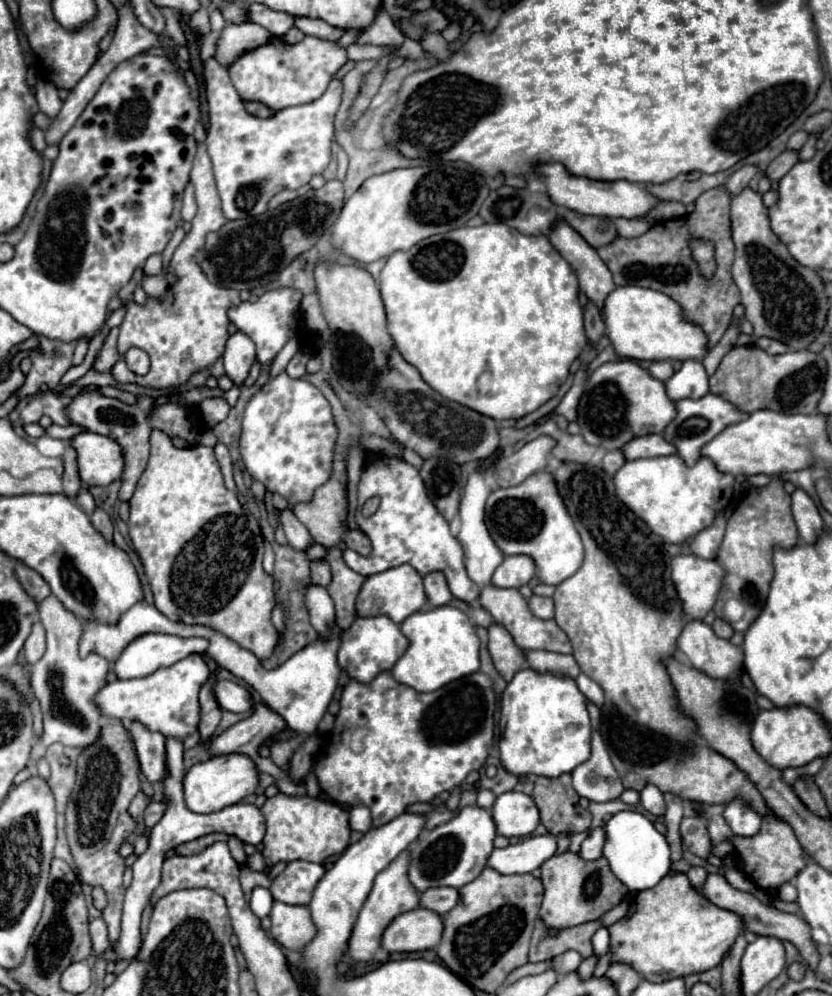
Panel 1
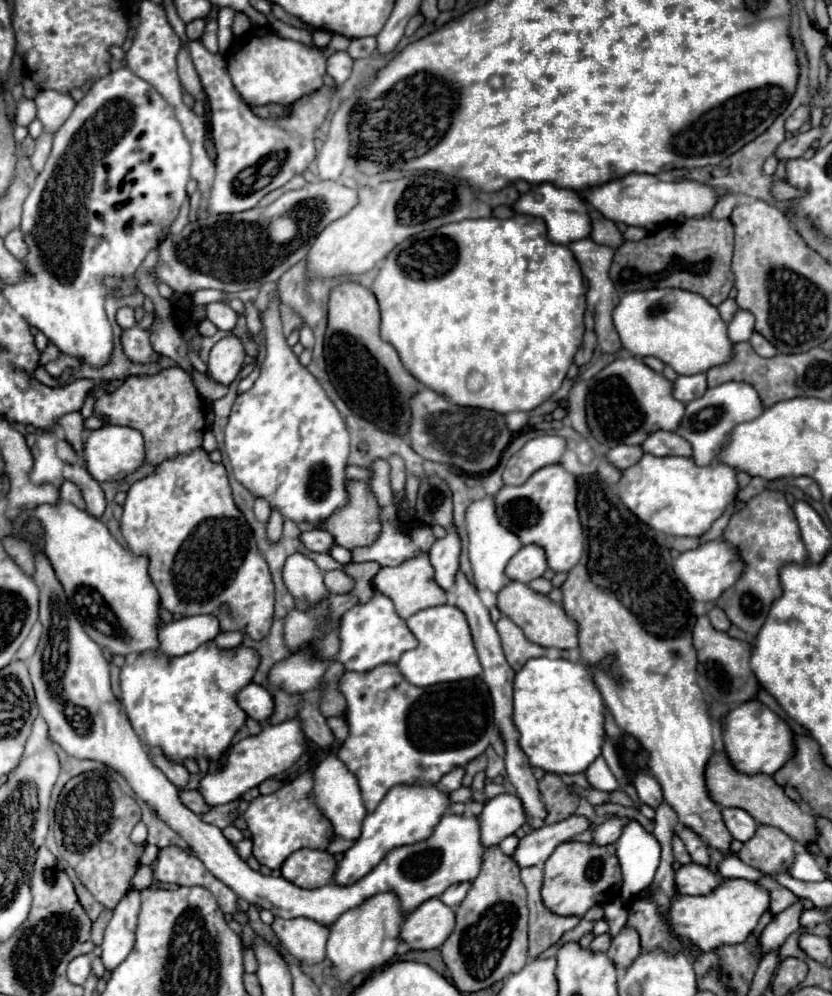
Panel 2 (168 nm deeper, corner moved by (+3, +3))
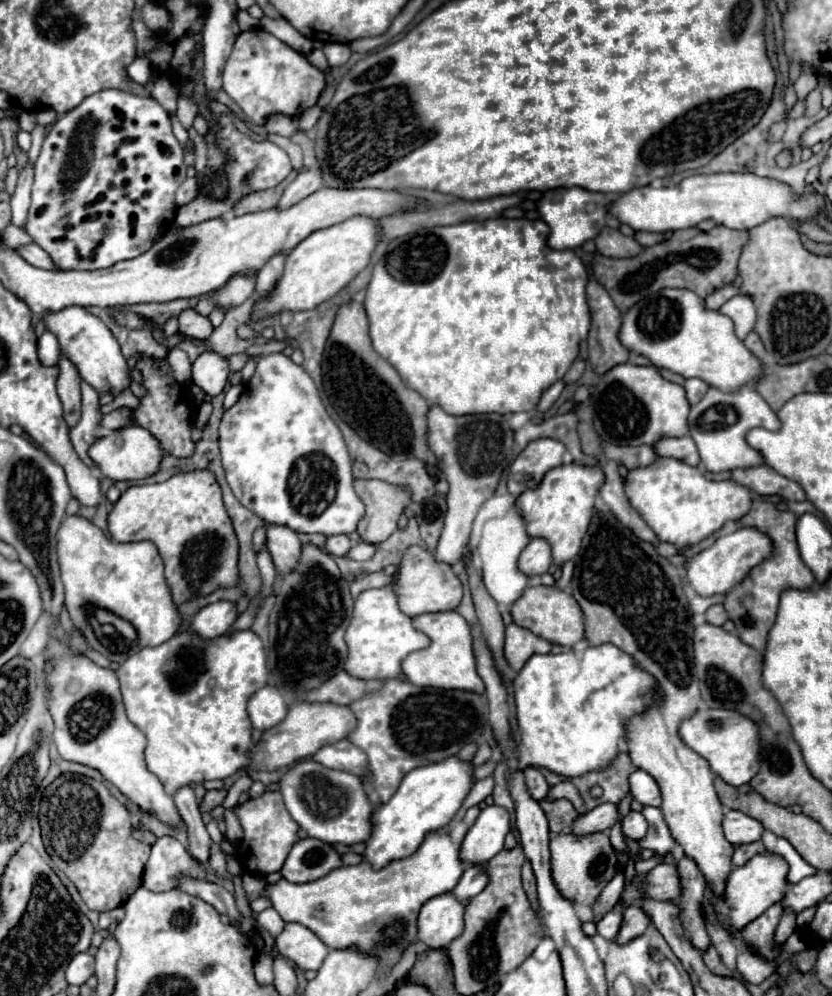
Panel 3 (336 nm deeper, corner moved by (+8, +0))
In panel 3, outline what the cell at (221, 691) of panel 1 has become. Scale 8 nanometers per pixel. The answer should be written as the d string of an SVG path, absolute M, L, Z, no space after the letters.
M267 685L249 697L247 713L255 729L271 729L287 715L287 699L277 687Z

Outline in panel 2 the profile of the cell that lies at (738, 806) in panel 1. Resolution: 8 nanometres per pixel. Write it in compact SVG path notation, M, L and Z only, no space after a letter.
M724 808L722 816L730 834L740 842L750 840L758 828L758 822L742 808Z

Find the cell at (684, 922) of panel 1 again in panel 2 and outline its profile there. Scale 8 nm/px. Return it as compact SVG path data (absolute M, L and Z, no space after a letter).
M726 878L718 888L704 896L684 896L678 894L666 916L660 916L656 904L650 898L638 896L628 908L628 922L640 934L642 950L648 948L672 948L672 952L682 952L682 940L692 942L702 952L720 948L724 944L744 942L756 928L760 916L768 910L770 894L758 882L744 878Z

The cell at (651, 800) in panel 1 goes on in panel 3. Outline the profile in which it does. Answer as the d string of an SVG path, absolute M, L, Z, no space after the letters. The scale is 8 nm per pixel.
M635 769L629 775L629 785L631 785L631 795L641 803L641 805L651 805L651 807L661 807L661 791L655 779L645 773L643 769Z

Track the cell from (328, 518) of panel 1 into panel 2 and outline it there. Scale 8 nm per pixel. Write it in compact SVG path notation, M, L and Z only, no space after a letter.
M348 466L346 468L346 488L350 494L350 504L346 508L342 508L340 512L336 512L334 516L330 516L326 522L322 522L322 526L332 532L332 536L336 536L336 544L344 546L348 550L356 548L356 546L370 546L382 532L382 522L380 522L380 506L376 502L376 496L372 494L368 482L372 478L372 472L366 468L358 468L358 466Z

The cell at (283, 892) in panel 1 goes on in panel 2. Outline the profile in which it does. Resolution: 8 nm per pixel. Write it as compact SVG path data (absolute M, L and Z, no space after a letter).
M302 848L282 864L280 872L300 888L320 888L334 880L336 858L328 850Z

